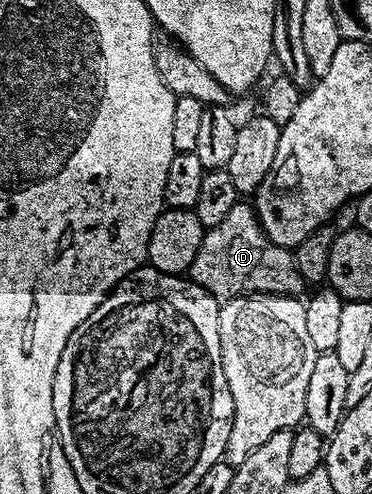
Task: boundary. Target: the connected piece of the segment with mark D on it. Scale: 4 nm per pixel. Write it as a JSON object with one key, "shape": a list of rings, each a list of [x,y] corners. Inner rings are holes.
{"shape":[[[240,203],[217,223],[217,227],[206,230],[203,235],[203,242],[197,251],[197,259],[193,259],[189,270],[189,277],[196,285],[210,293],[216,299],[230,299],[242,297],[248,293],[282,293],[284,295],[302,294],[305,289],[305,282],[299,268],[295,266],[295,255],[292,250],[284,245],[275,245],[259,224],[259,216],[255,214],[250,204]]]}

